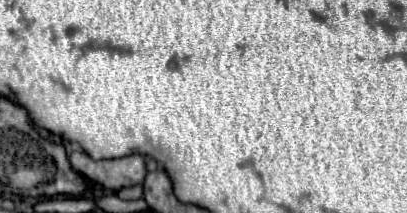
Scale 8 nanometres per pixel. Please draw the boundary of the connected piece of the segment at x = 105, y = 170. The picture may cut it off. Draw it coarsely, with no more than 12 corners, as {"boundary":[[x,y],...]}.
{"boundary":[[81,149],[69,155],[75,171],[107,191],[145,179],[141,155],[93,161]]}

